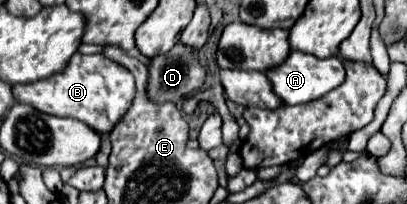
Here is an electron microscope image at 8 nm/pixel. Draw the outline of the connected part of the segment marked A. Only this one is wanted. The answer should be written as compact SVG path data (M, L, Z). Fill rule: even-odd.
M291 51L289 57L281 65L277 65L277 69L269 69L269 71L265 71L265 75L269 77L273 93L277 93L277 97L281 97L283 103L287 103L287 105L315 101L345 81L345 69L343 69L343 63L339 57L317 59L317 57L305 55L301 51Z

